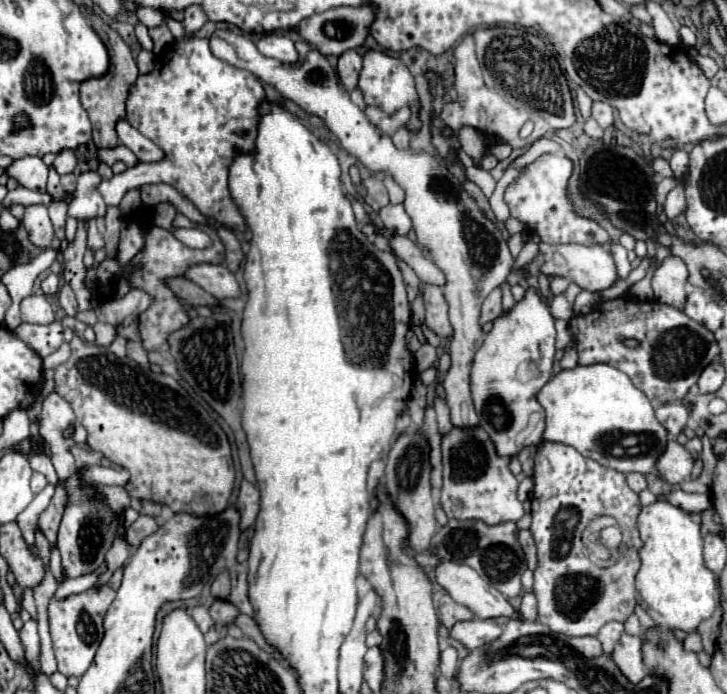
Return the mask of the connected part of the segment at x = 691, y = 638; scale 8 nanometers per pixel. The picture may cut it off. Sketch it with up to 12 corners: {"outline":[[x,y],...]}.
{"outline":[[690,633],[684,639],[686,651],[700,653],[702,637],[700,633]]}

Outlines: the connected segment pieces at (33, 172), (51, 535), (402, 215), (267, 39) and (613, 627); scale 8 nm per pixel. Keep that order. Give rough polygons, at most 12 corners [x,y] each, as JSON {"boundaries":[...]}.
{"boundaries":[[[24,157],[6,169],[22,187],[46,191],[48,167],[40,157]],[[58,485],[38,529],[56,545],[58,525],[66,507],[66,491]],[[386,205],[380,219],[390,233],[408,235],[412,221],[402,205]],[[280,33],[262,35],[256,47],[282,63],[296,63],[294,41]],[[618,621],[606,623],[598,641],[606,655],[612,653],[614,643],[624,633]]]}

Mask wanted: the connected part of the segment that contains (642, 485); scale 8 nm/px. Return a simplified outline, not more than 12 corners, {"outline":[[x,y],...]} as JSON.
{"outline":[[628,473],[630,489],[640,493],[646,489],[646,479],[642,473]]}

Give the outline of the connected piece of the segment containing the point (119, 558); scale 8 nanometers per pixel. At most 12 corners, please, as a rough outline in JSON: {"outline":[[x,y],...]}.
{"outline":[[118,531],[116,543],[106,553],[108,571],[96,585],[106,583],[112,573],[128,559],[128,543]]}

